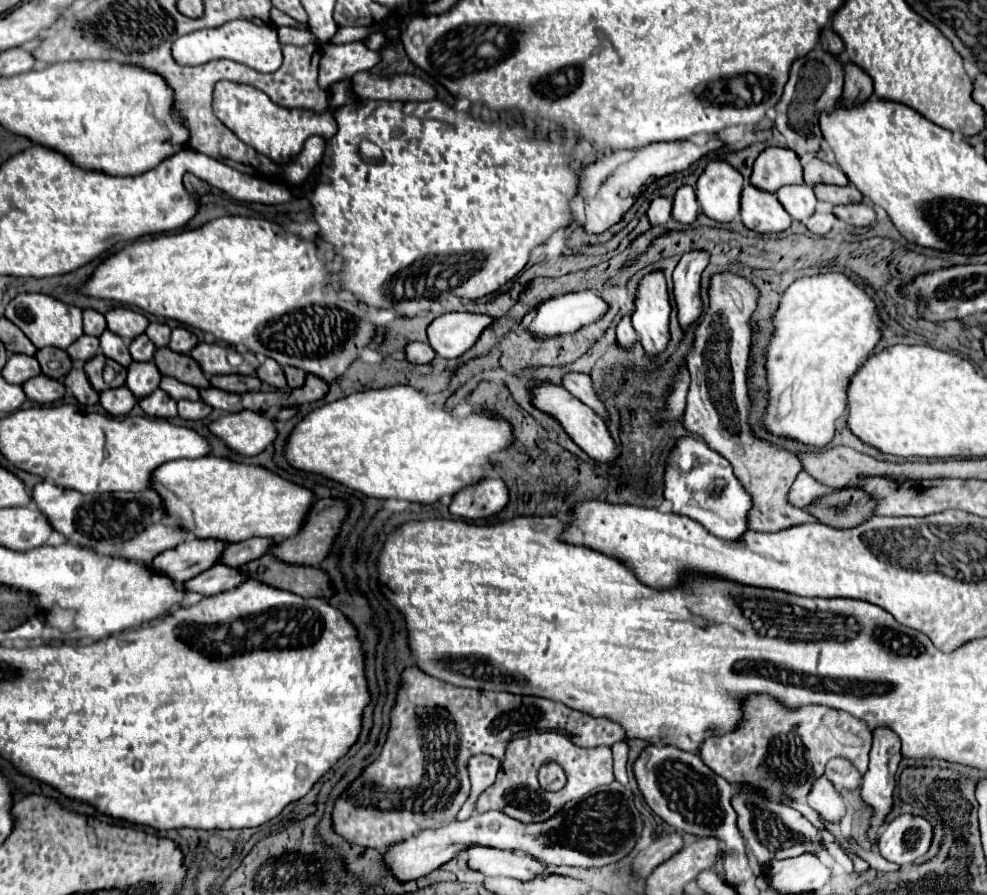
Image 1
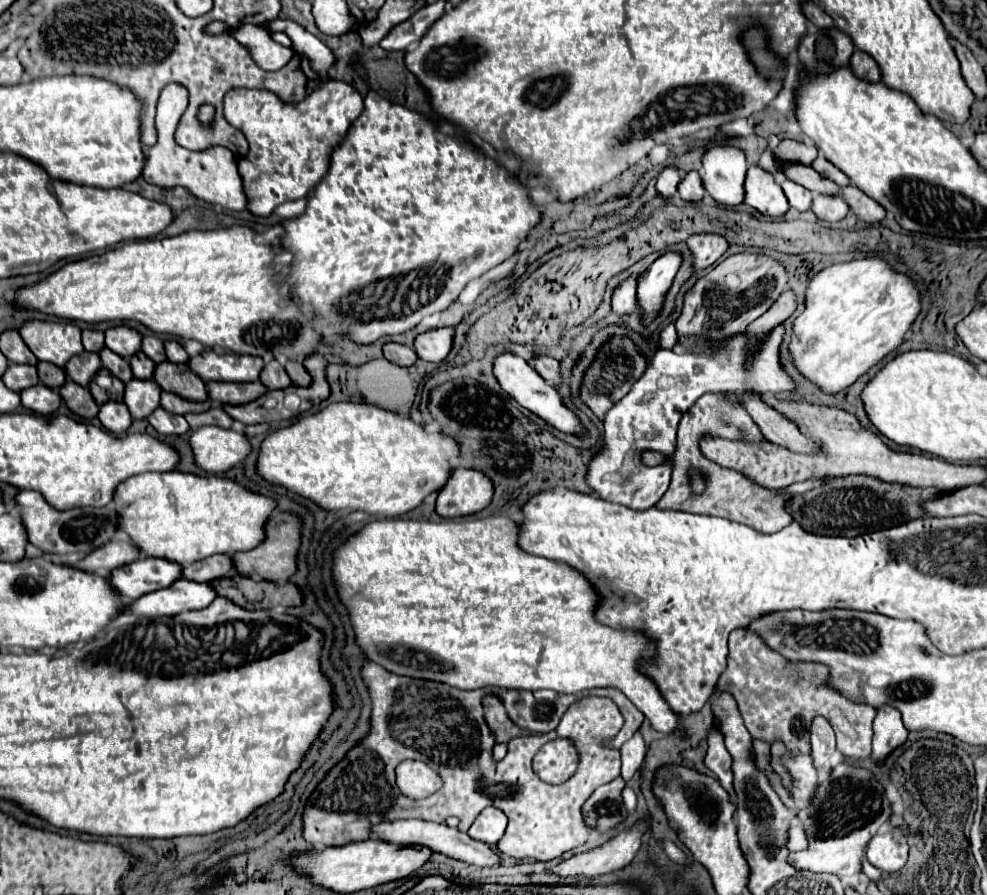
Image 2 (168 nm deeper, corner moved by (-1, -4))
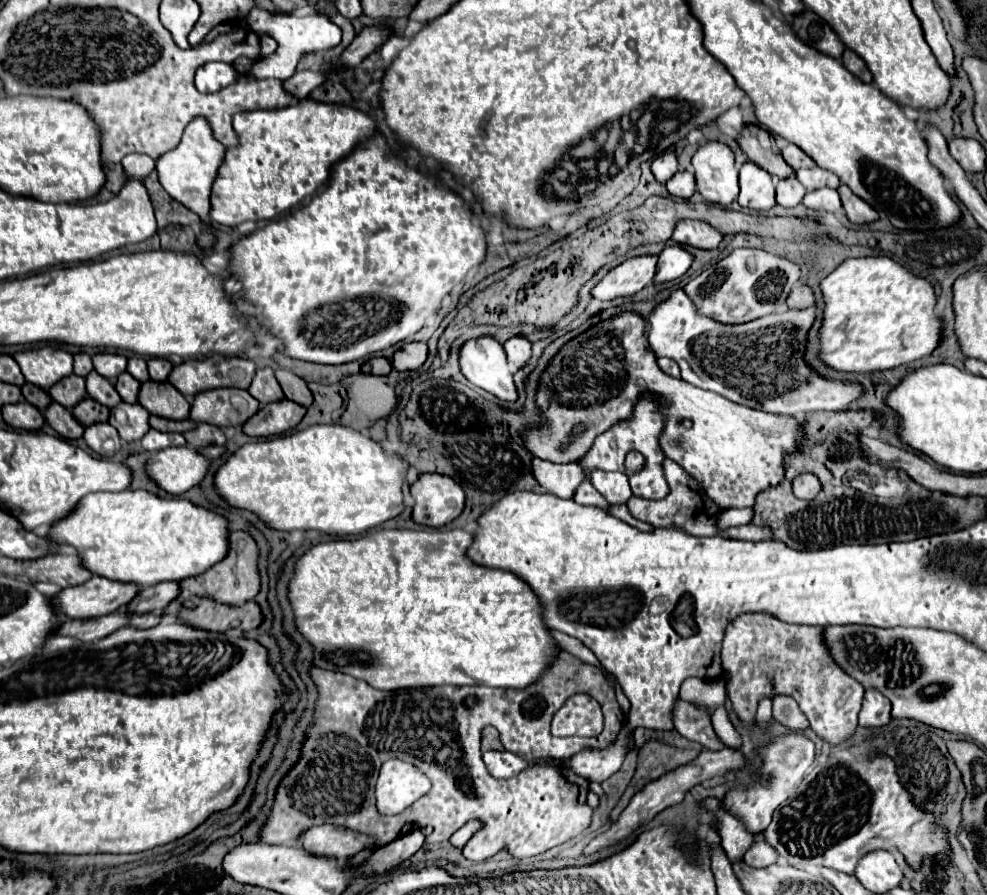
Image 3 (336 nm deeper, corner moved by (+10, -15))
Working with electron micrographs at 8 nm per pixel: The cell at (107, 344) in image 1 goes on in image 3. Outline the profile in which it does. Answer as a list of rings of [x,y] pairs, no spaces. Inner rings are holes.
[[[91,372],[87,376],[87,396],[93,398],[93,400],[97,400],[99,404],[107,406],[109,410],[115,408],[121,402],[115,386],[109,380],[105,380],[103,376],[99,376],[97,372]]]

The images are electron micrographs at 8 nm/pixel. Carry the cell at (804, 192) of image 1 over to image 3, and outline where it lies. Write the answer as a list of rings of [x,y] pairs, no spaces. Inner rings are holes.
[[[795,174],[777,182],[777,202],[781,206],[797,206],[803,200],[803,196],[805,196],[805,188]]]

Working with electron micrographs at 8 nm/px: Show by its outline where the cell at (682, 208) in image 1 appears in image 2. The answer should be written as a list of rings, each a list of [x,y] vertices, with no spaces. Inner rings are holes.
[[[690,171],[678,185],[678,193],[684,201],[692,203],[692,201],[700,201],[704,197],[704,187],[702,187],[702,179],[696,171]]]

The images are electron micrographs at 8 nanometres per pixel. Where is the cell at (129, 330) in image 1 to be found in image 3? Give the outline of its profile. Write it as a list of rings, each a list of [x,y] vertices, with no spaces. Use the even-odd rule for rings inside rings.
[[[97,354],[93,356],[95,370],[105,378],[117,378],[127,368],[127,358],[119,354]]]

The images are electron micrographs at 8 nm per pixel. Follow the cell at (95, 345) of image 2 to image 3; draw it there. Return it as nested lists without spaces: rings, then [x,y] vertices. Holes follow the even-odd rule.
[[[75,354],[75,374],[85,378],[91,370],[93,370],[91,356],[87,356],[87,354]]]

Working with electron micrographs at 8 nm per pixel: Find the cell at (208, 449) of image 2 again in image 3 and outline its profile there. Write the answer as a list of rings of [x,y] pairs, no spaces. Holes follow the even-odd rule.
[[[165,448],[149,458],[145,464],[145,472],[157,488],[167,494],[179,496],[189,488],[197,486],[201,478],[207,474],[209,458],[201,456],[195,448]]]

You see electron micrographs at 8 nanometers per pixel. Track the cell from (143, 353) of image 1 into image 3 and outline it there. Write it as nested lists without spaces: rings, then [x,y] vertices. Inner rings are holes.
[[[123,372],[117,382],[115,382],[115,390],[119,392],[121,400],[127,404],[137,404],[137,392],[139,392],[139,382],[133,380],[133,376],[129,376],[129,372]]]

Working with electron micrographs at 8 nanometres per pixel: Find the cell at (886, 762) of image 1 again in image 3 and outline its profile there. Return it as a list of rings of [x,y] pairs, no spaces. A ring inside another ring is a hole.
[[[869,688],[863,696],[863,706],[859,712],[861,726],[883,726],[891,718],[891,704],[889,698],[883,696],[879,690]]]

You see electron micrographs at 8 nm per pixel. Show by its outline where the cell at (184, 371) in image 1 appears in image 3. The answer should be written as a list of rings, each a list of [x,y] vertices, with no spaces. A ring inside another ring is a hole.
[[[147,380],[141,384],[139,404],[149,414],[167,420],[185,420],[189,418],[191,408],[177,388],[173,388],[169,382],[155,382],[155,380]]]

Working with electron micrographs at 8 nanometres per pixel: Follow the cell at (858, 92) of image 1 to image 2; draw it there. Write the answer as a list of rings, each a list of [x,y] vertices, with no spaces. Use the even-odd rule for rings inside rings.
[[[854,51],[852,59],[850,59],[850,69],[858,79],[864,79],[870,83],[880,81],[880,67],[876,65],[876,61],[870,55],[866,55],[862,51]]]

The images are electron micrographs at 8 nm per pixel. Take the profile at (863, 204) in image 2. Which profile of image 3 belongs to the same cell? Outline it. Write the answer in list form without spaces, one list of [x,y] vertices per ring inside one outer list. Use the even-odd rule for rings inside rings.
[[[841,184],[837,190],[841,194],[843,208],[845,208],[845,212],[853,224],[867,224],[867,222],[873,222],[879,218],[877,210],[873,206],[869,206],[863,198],[855,196],[847,184]]]

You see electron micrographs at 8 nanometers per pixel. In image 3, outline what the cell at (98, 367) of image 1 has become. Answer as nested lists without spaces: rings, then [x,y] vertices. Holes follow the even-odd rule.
[[[85,398],[81,400],[81,404],[77,404],[71,414],[77,418],[77,422],[81,426],[91,426],[91,424],[97,424],[97,422],[107,422],[109,418],[109,410],[101,404],[97,404],[95,400],[91,398]]]

